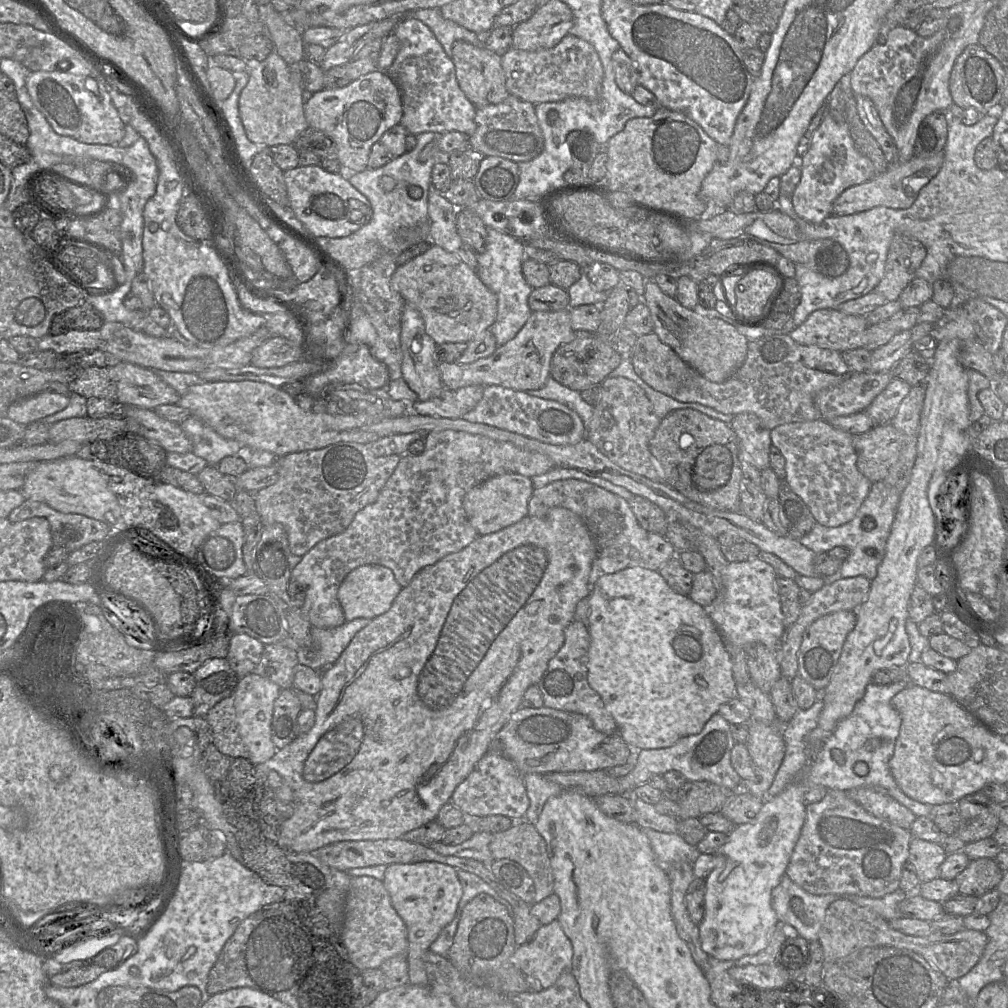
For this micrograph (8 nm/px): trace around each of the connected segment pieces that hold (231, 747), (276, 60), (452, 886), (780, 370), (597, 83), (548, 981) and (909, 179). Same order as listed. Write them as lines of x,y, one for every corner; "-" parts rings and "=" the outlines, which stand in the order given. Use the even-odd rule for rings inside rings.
254,673
240,678
233,693
219,701
205,715
212,733
212,743
222,754
246,758
254,765
270,760
278,751
272,739
274,705
282,688
=
275,50
264,61
250,66
248,83
239,96
239,115
251,142
270,147
292,145
309,127
304,113
303,89
290,68
=
424,861
417,863
396,863
386,867
383,884
388,891
393,906
407,927
409,983
414,985
429,985
431,978
427,974
423,955
442,929
456,915
459,901
463,895
463,887
457,875
457,870
447,864
=
653,331
636,338
630,359
636,375
652,389
679,402
699,403
727,415
753,413
769,430
786,423
822,419
815,404
816,394
823,389
840,384
850,374
849,367
840,352
817,345
799,344
789,334
775,334
748,341
745,361
723,382
712,382
703,377
668,345
662,343
=
571,34
548,49
525,51
510,47
501,56
501,66
508,94
534,105
567,98
594,101
601,94
604,70
599,55
590,43
=
554,920
542,925
530,942
517,946
512,963
549,988
564,971
571,970
572,957
572,944
559,921
=
940,151
927,157
914,155
914,157
907,162
889,165
886,171
877,174
871,180
844,190
833,203
832,215
846,216
867,211
878,206
893,209
907,209
916,200
919,191
940,171
944,159
944,151

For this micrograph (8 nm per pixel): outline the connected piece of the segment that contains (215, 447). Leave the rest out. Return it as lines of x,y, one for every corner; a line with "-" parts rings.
190,416
181,423
181,427
193,444
192,452
205,459
209,466
217,466
223,458
228,456
247,456
250,450
235,440
220,436
194,416

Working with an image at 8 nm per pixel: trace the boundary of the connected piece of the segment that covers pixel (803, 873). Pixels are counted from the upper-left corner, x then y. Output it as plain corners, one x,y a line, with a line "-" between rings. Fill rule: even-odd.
829,790
821,801
807,805
805,822
785,876
815,895
837,894
880,898
900,888
902,867
908,861
912,837
910,829
904,829
867,812
848,795
848,791

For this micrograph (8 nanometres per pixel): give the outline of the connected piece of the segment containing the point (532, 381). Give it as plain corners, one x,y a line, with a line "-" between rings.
570,310
532,312
519,332
504,345
498,346
493,354
469,364
441,363
437,369
443,388
457,390
471,385
499,385
517,391
537,390
549,377
550,361
558,347
571,341

